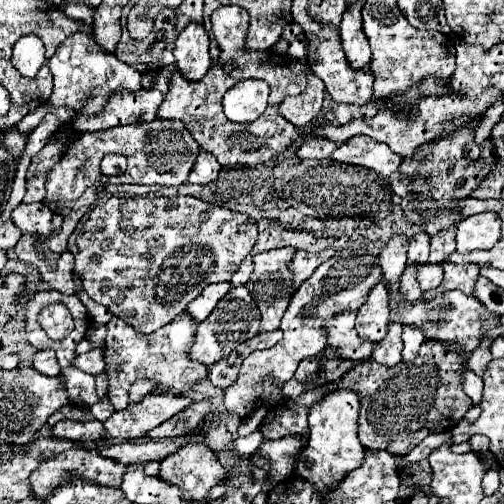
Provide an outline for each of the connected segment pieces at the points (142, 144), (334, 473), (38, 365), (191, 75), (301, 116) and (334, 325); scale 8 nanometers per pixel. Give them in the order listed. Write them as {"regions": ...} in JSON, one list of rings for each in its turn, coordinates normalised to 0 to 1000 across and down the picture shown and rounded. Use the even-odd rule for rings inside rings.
{"regions":[[[[306,234],[302,242],[274,242],[254,250],[230,250],[210,262],[163,266],[139,286],[123,317],[93,347],[89,365],[91,409],[107,425],[131,429],[143,417],[145,403],[165,381],[190,361],[218,365],[321,365],[353,369],[373,357],[373,341],[397,302],[393,282],[369,258],[357,238],[321,238]],[[210,306],[246,306],[254,313],[254,333],[234,349],[206,349],[198,341],[198,321]]],[[[663,770],[643,782],[643,790],[619,802],[611,837],[615,837],[615,873],[599,909],[591,917],[587,940],[615,952],[627,972],[651,972],[663,956],[675,956],[694,933],[718,921],[722,889],[710,873],[710,813],[714,790],[702,774]]],[[[75,694],[67,702],[67,734],[91,746],[119,746],[119,726],[103,694]]],[[[373,44],[369,56],[353,67],[345,111],[353,139],[373,159],[397,159],[421,131],[413,111],[413,87],[413,67],[401,48]]],[[[615,147],[611,155],[611,175],[591,187],[591,190],[571,190],[560,210],[552,210],[556,226],[579,242],[583,250],[603,250],[611,246],[639,214],[639,198],[643,198],[643,171],[639,159],[627,155],[623,147]]],[[[675,619],[651,635],[651,687],[663,687],[679,710],[690,714],[730,714],[742,698],[746,679],[726,679],[710,667],[702,651],[706,619]]]]}

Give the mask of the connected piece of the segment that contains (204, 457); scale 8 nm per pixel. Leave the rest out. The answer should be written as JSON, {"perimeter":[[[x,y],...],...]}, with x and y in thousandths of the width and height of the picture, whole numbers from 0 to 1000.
{"perimeter":[[[369,881],[317,917],[313,944],[357,964],[369,992],[409,996],[417,968],[448,948],[448,933],[413,885]]]}

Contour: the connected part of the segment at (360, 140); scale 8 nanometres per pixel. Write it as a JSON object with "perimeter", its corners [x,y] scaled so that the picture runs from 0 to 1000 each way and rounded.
{"perimeter":[[[724,268],[694,274],[694,282],[671,290],[655,313],[667,321],[726,329],[734,337],[746,337],[754,349],[774,349],[798,321],[798,313],[782,306],[766,286]]]}

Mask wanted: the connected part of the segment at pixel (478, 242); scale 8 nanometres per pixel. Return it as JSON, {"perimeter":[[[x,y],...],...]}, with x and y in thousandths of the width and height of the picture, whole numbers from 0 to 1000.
{"perimeter":[[[952,421],[921,433],[909,444],[909,500],[925,504],[937,496],[968,496],[992,476],[992,433],[980,421]]]}

